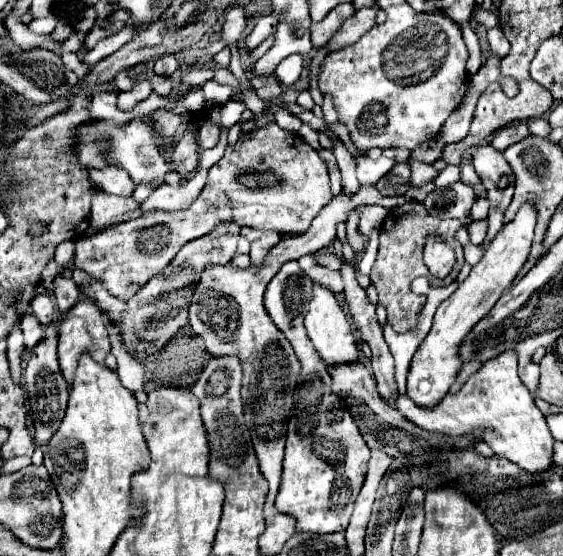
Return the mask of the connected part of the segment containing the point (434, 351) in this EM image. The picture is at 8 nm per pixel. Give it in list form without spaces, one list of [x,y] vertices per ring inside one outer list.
[[[524,203],[516,213],[516,217],[498,231],[496,239],[492,239],[492,243],[486,247],[484,257],[472,267],[470,275],[464,279],[462,285],[458,285],[454,295],[440,303],[434,315],[432,329],[418,347],[418,351],[414,353],[406,377],[408,381],[406,393],[416,405],[432,407],[448,393],[456,373],[462,367],[462,361],[458,357],[458,345],[468,335],[468,331],[494,307],[494,303],[510,287],[510,283],[526,263],[530,255],[534,227],[536,227],[536,205]]]

